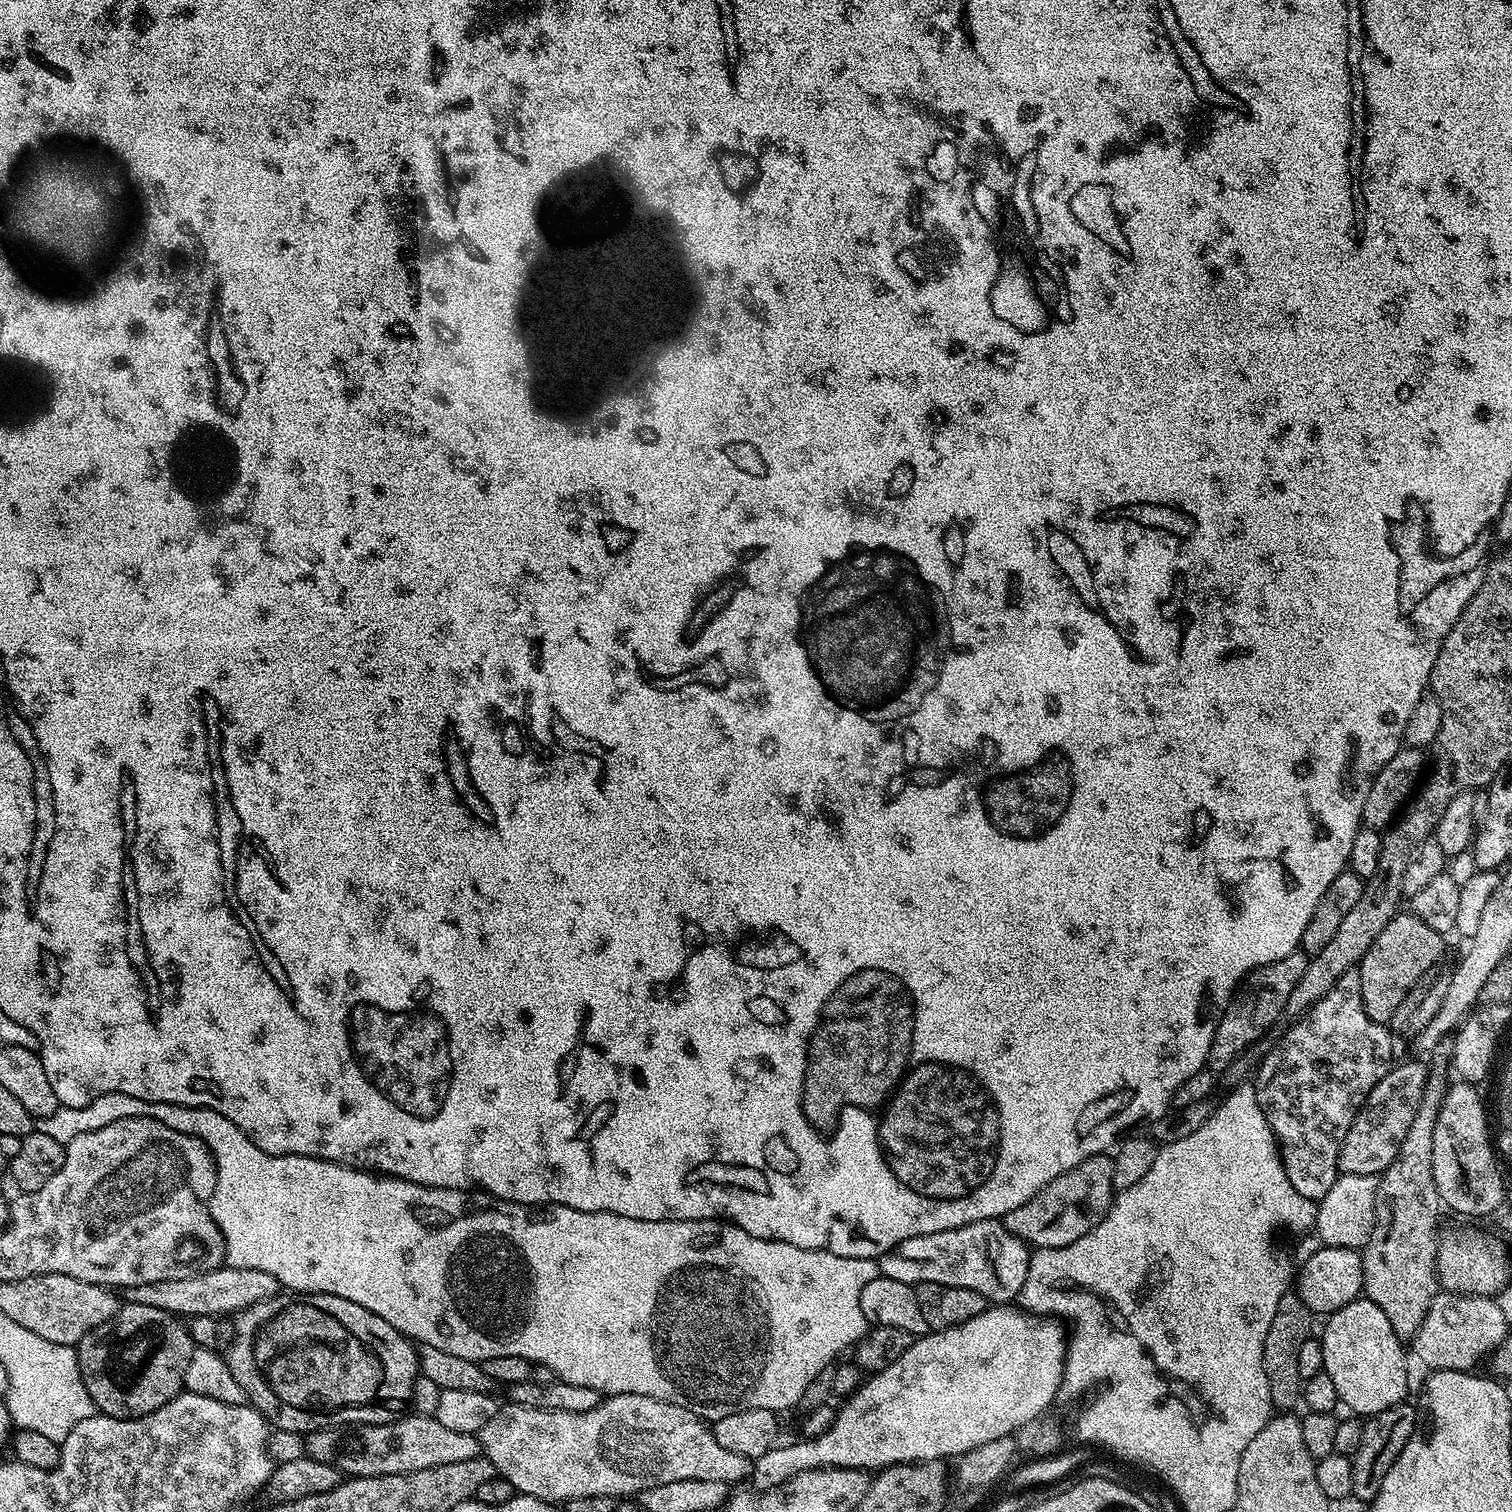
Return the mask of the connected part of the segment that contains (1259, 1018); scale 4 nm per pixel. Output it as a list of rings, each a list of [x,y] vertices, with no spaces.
[[[1297,950],[1286,954],[1286,958],[1278,958],[1278,962],[1270,962],[1248,973],[1242,990],[1237,991],[1232,1001],[1224,1007],[1218,1026],[1214,1030],[1214,1042],[1210,1042],[1207,1063],[1213,1073],[1227,1073],[1232,1065],[1245,1055],[1244,1051],[1259,1036],[1266,1035],[1275,1026],[1280,1015],[1285,1015],[1290,994],[1294,991],[1294,986],[1302,982],[1302,974],[1306,974],[1308,961],[1309,957],[1303,951]]]

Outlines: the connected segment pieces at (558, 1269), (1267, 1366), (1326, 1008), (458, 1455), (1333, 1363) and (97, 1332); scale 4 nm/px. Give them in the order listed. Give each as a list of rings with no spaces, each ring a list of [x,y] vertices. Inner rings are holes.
[[[133,1096],[123,1097],[122,1104],[123,1115],[152,1116],[174,1130],[198,1137],[212,1152],[216,1163],[216,1181],[208,1206],[213,1222],[223,1236],[224,1259],[231,1267],[266,1270],[266,1274],[274,1274],[281,1286],[296,1294],[321,1292],[358,1302],[358,1306],[370,1310],[370,1314],[378,1314],[378,1318],[390,1322],[394,1330],[417,1345],[429,1344],[455,1357],[483,1362],[514,1354],[514,1358],[526,1358],[532,1364],[550,1366],[557,1380],[565,1380],[574,1386],[590,1386],[590,1390],[598,1390],[604,1396],[642,1394],[646,1398],[658,1398],[690,1410],[705,1422],[715,1422],[726,1418],[726,1414],[742,1410],[770,1410],[784,1414],[787,1408],[795,1409],[806,1386],[810,1386],[822,1370],[833,1367],[837,1359],[835,1356],[843,1348],[851,1349],[870,1328],[868,1319],[862,1314],[860,1291],[866,1282],[880,1275],[880,1265],[876,1260],[846,1258],[817,1248],[754,1238],[754,1234],[746,1234],[746,1230],[723,1220],[650,1222],[609,1212],[583,1212],[561,1204],[529,1206],[500,1200],[479,1190],[431,1188],[309,1156],[275,1156],[261,1150],[243,1130],[230,1122],[230,1118],[209,1108],[187,1108],[174,1104],[169,1111],[162,1102],[148,1104]]]
[[[1294,1290],[1285,1292],[1278,1302],[1278,1310],[1274,1310],[1274,1322],[1270,1322],[1270,1330],[1266,1330],[1266,1342],[1262,1346],[1262,1366],[1266,1370],[1266,1382],[1270,1386],[1270,1398],[1273,1409],[1288,1414],[1295,1404],[1302,1400],[1302,1381],[1298,1374],[1298,1354],[1302,1351],[1302,1342],[1312,1335],[1314,1314],[1306,1306],[1300,1295]]]
[[[1356,970],[1342,974],[1332,989],[1293,1024],[1296,1025],[1265,1054],[1254,1083],[1258,1106],[1262,1106],[1262,1114],[1266,1114],[1266,1122],[1270,1122],[1276,1136],[1286,1178],[1290,1178],[1290,1184],[1302,1194],[1302,1198],[1318,1202],[1341,1175],[1339,1150],[1351,1123],[1359,1114],[1359,1108],[1394,1064],[1394,1036],[1385,1025],[1374,1022],[1370,1014],[1366,1014],[1366,1006],[1362,1006],[1360,973]]]
[[[405,1414],[401,1420],[389,1424],[362,1424],[355,1430],[348,1426],[329,1426],[307,1433],[306,1452],[313,1460],[334,1466],[345,1477],[389,1476],[390,1474],[410,1474],[414,1470],[426,1470],[430,1466],[446,1466],[449,1462],[466,1462],[481,1455],[479,1435],[462,1430],[449,1430],[438,1422],[435,1416]]]
[[[1361,1298],[1342,1306],[1342,1310],[1331,1313],[1324,1324],[1324,1336],[1319,1337],[1322,1346],[1322,1358],[1324,1359],[1324,1372],[1330,1374],[1338,1389],[1338,1398],[1343,1407],[1348,1407],[1349,1413],[1360,1418],[1377,1416],[1382,1410],[1401,1403],[1408,1392],[1408,1364],[1404,1361],[1406,1356],[1405,1345],[1394,1334],[1386,1314],[1374,1306],[1367,1298]]]
[[[125,1303],[114,1318],[87,1332],[75,1345],[75,1350],[84,1379],[84,1391],[90,1394],[93,1405],[105,1416],[133,1420],[166,1406],[166,1402],[180,1395],[193,1347],[187,1323],[181,1317],[172,1316],[166,1310],[154,1310],[154,1306]]]

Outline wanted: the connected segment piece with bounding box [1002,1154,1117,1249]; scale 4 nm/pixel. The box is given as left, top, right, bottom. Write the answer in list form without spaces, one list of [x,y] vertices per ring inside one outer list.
[[[1091,1156],[1066,1174],[1058,1174],[1054,1182],[1042,1186],[1042,1190],[1038,1190],[1034,1198],[1003,1217],[1002,1223],[1008,1227],[1009,1232],[1013,1232],[1033,1249],[1070,1246],[1070,1242],[1078,1242],[1082,1234],[1090,1234],[1090,1230],[1094,1230],[1094,1226],[1098,1226],[1098,1222],[1106,1218],[1106,1214],[1112,1209],[1116,1191],[1112,1156]]]

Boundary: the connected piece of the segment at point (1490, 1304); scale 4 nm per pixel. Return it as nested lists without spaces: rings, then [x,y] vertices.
[[[1437,1291],[1430,1302],[1430,1310],[1426,1310],[1426,1318],[1422,1318],[1422,1326],[1418,1334],[1410,1341],[1410,1352],[1417,1356],[1432,1372],[1442,1370],[1473,1371],[1480,1359],[1491,1357],[1503,1340],[1509,1339],[1508,1316],[1499,1304],[1499,1299],[1490,1296],[1463,1296],[1460,1292]]]

